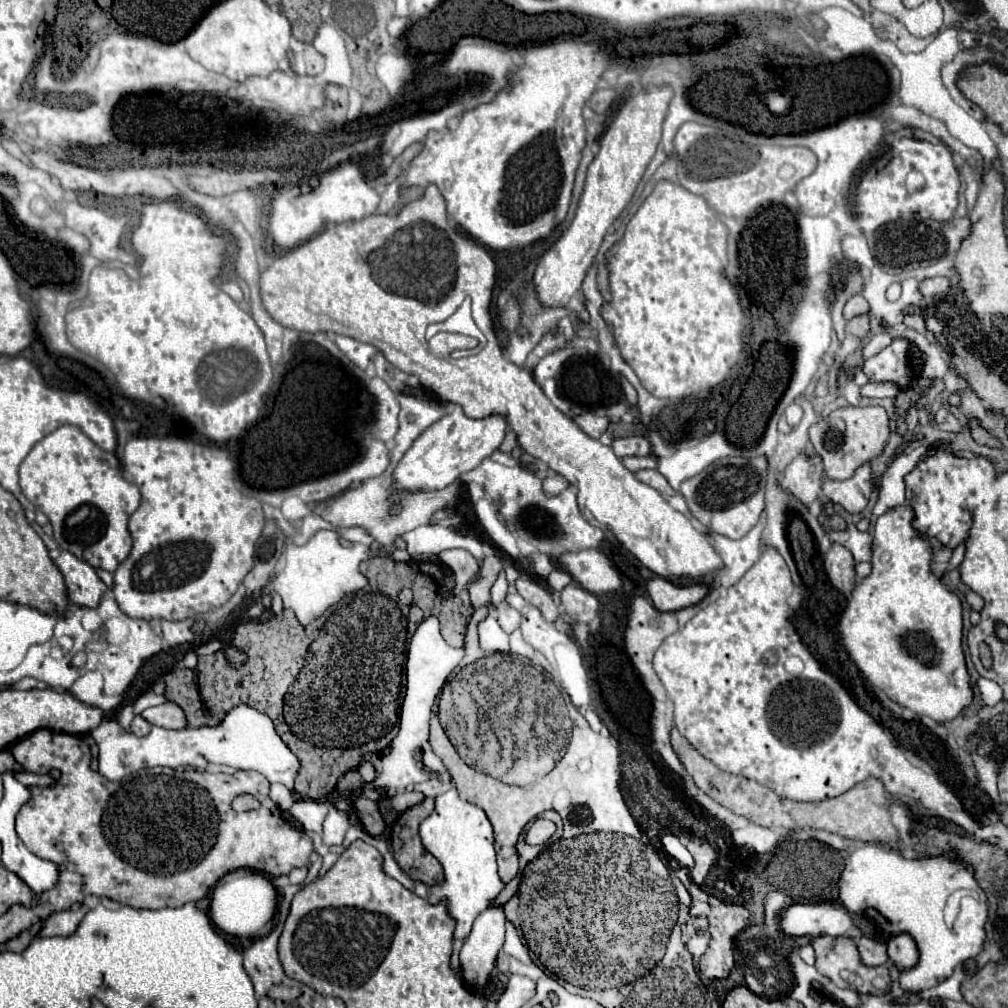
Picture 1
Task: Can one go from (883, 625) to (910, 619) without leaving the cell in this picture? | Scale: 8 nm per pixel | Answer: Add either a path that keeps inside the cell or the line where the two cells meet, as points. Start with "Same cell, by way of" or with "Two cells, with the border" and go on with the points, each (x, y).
Same cell, by way of (893, 628)

